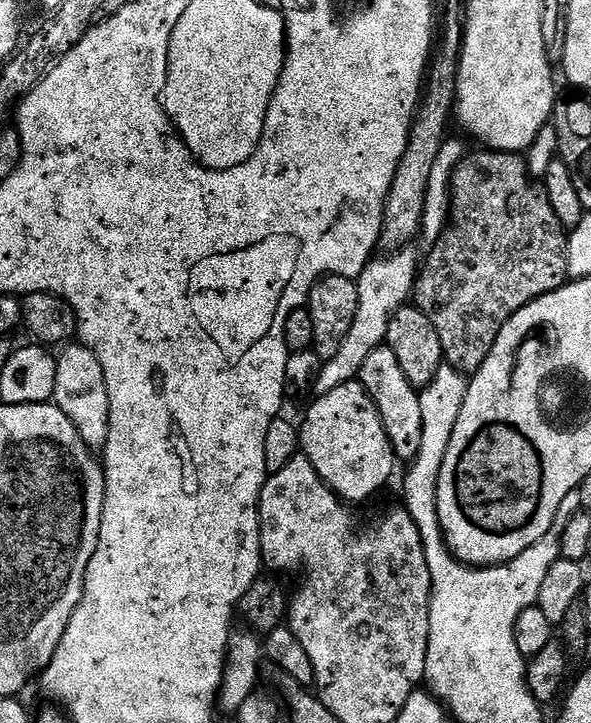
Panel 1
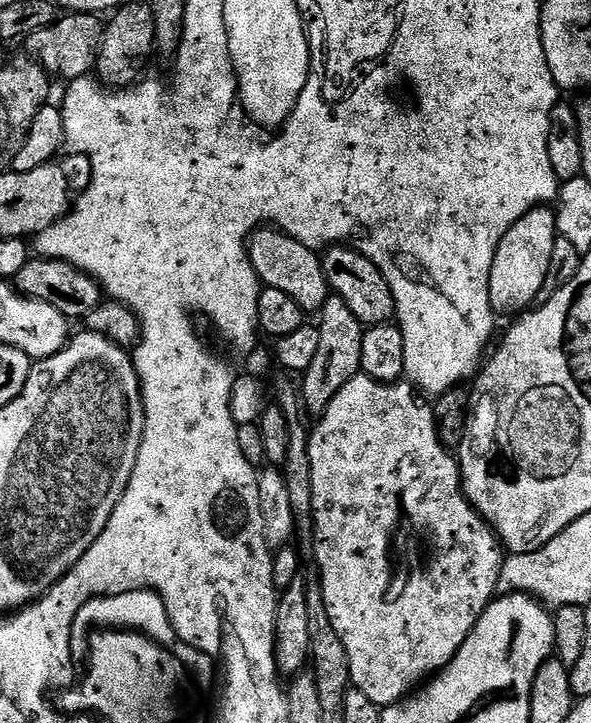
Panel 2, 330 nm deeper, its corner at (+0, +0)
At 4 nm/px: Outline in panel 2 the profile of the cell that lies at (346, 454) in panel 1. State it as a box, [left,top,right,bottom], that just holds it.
[308,374,506,706]

